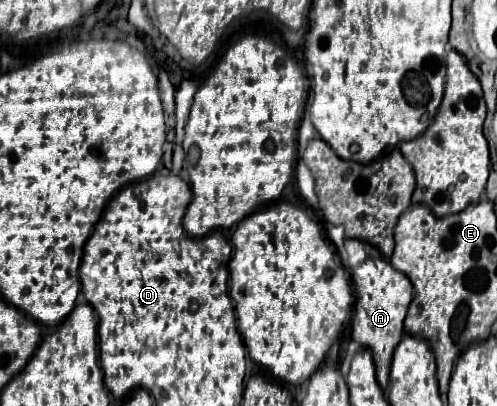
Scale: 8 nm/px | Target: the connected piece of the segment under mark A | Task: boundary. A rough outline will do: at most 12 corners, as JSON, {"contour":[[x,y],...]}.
{"contour":[[346,240],[356,294],[352,340],[386,390],[412,300],[408,276]]}

